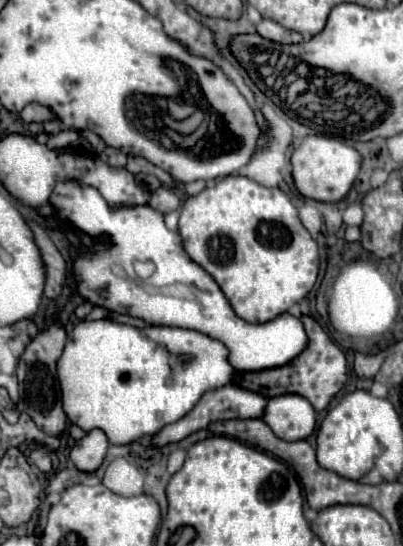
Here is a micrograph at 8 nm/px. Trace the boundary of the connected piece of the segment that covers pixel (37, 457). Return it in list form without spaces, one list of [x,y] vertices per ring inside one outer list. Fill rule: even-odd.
[[[35,449],[35,451],[31,451],[31,455],[29,455],[29,459],[31,459],[31,463],[33,465],[37,465],[39,467],[39,471],[51,471],[51,459],[49,459],[49,455],[45,453],[45,451],[41,451],[41,449]]]

